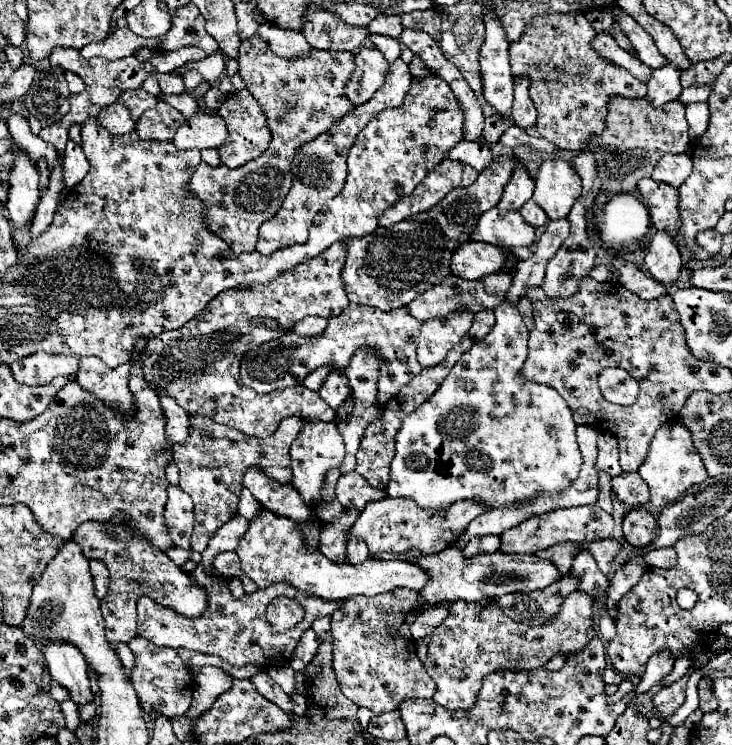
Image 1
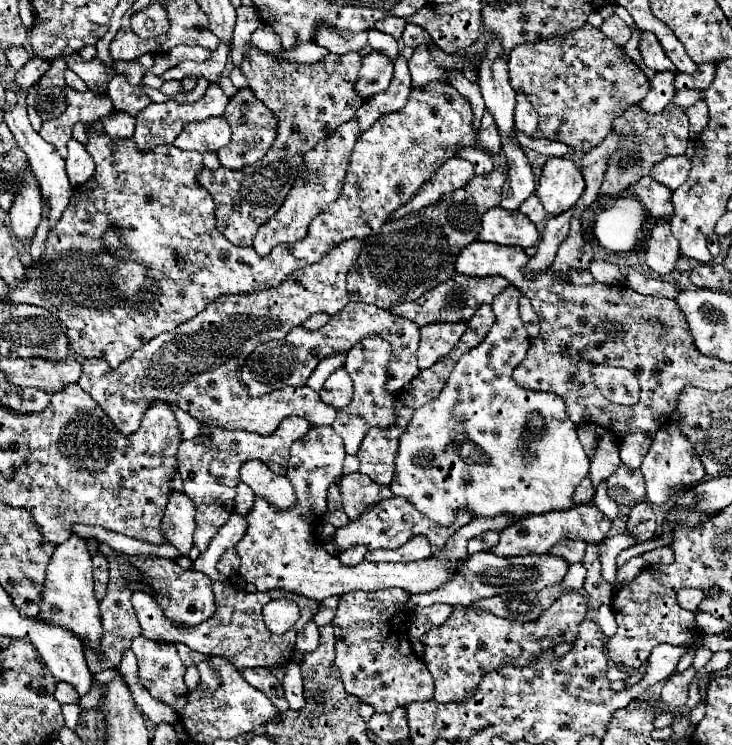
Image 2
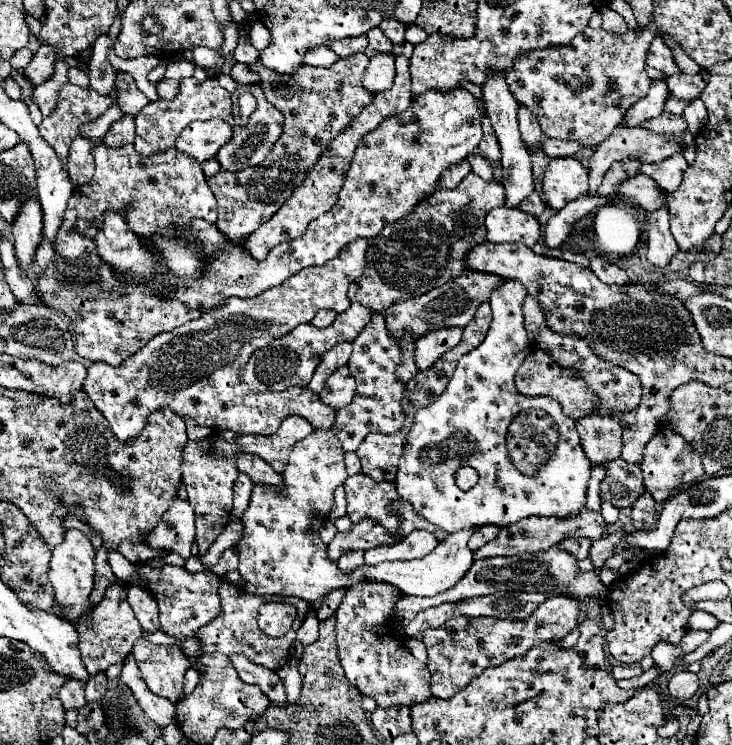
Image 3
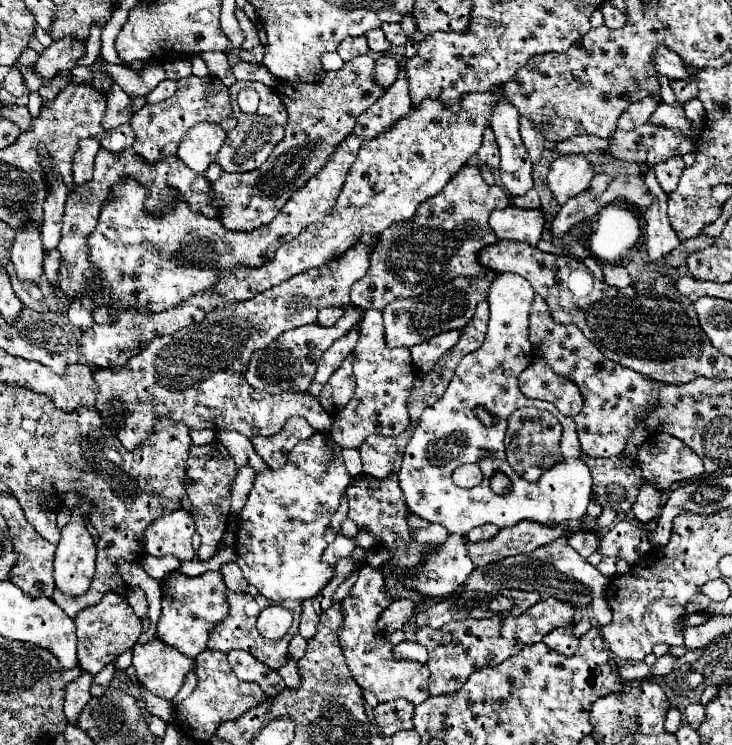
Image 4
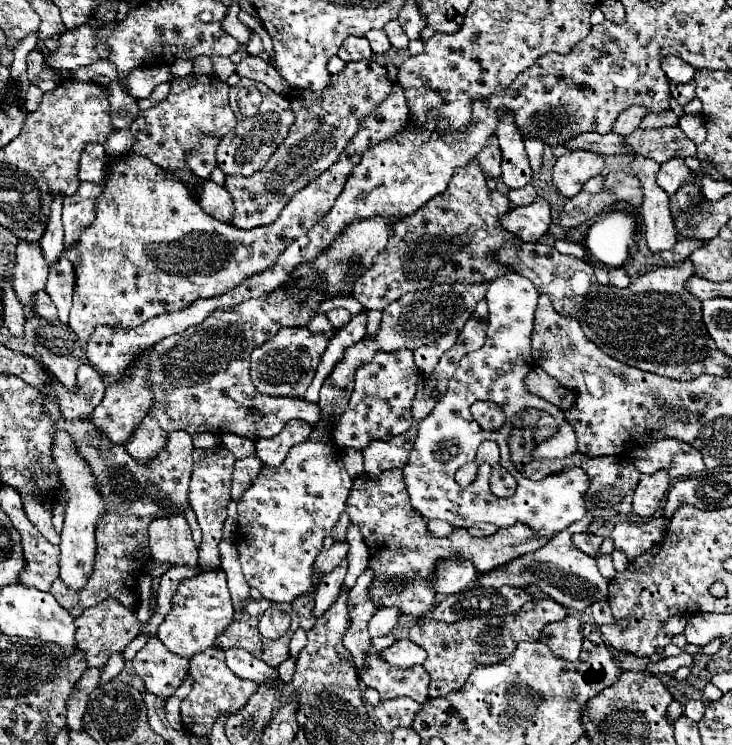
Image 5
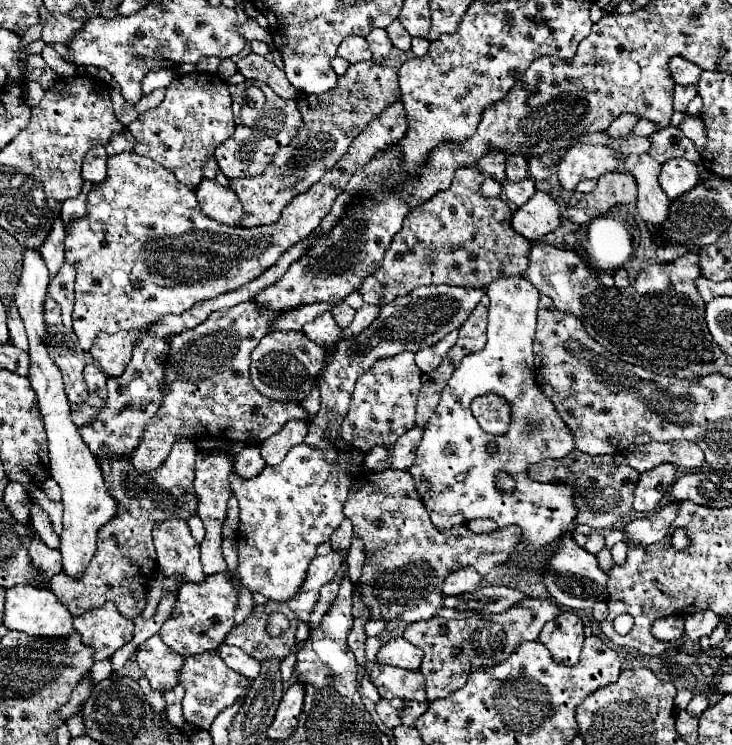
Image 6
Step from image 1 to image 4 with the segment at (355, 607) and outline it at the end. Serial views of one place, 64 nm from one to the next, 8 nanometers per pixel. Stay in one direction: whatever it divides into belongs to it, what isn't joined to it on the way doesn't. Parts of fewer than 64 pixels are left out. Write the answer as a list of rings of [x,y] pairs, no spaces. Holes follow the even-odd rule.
[[[364,564],[360,568],[356,584],[352,586],[350,594],[340,604],[342,616],[344,616],[344,622],[338,632],[340,648],[356,684],[362,690],[374,692],[378,702],[404,698],[412,704],[420,704],[428,700],[430,696],[428,694],[428,666],[426,664],[422,666],[420,662],[412,662],[412,660],[396,660],[392,656],[394,646],[386,640],[384,632],[376,630],[376,620],[380,618],[380,612],[388,608],[388,604],[392,604],[392,598],[386,592],[384,576],[378,570]]]

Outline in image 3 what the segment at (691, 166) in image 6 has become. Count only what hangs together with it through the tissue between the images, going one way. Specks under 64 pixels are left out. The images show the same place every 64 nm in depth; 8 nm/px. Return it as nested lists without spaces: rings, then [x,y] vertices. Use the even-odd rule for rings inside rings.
[[[676,154],[676,156],[668,158],[668,160],[662,160],[662,162],[644,164],[642,172],[648,174],[652,180],[656,180],[656,184],[670,194],[680,186],[682,174],[686,172],[686,168],[688,168],[688,164],[686,164],[684,156]]]

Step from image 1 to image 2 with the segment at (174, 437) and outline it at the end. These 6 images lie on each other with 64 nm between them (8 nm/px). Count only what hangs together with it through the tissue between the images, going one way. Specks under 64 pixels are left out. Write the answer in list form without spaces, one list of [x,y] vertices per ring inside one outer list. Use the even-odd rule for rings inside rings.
[[[170,404],[172,410],[174,410],[174,416],[178,420],[178,428],[180,428],[180,434],[184,440],[192,440],[194,436],[200,434],[200,422],[194,420],[192,416],[188,416],[184,410],[180,408],[174,408],[174,404]]]

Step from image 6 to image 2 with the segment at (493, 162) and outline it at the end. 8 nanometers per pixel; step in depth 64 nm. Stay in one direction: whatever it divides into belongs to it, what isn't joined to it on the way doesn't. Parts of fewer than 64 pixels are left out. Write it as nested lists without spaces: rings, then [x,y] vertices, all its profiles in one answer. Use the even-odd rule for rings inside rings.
[[[484,112],[482,118],[482,126],[478,132],[478,146],[482,146],[484,150],[488,150],[490,154],[500,152],[502,144],[500,144],[500,132],[496,132],[496,122],[492,120],[490,112]]]

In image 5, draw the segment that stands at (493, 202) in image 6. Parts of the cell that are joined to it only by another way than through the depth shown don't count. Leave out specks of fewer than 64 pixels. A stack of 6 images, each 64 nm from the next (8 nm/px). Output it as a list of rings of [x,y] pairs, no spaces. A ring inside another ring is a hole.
[[[478,164],[456,168],[442,194],[434,196],[412,216],[394,224],[386,248],[376,256],[372,268],[356,280],[352,298],[366,310],[384,310],[390,302],[408,292],[418,292],[444,282],[490,282],[504,272],[510,272],[494,260],[494,254],[504,242],[514,240],[520,244],[520,240],[506,232],[496,218],[508,210],[510,200],[502,192],[486,186],[486,178]]]

